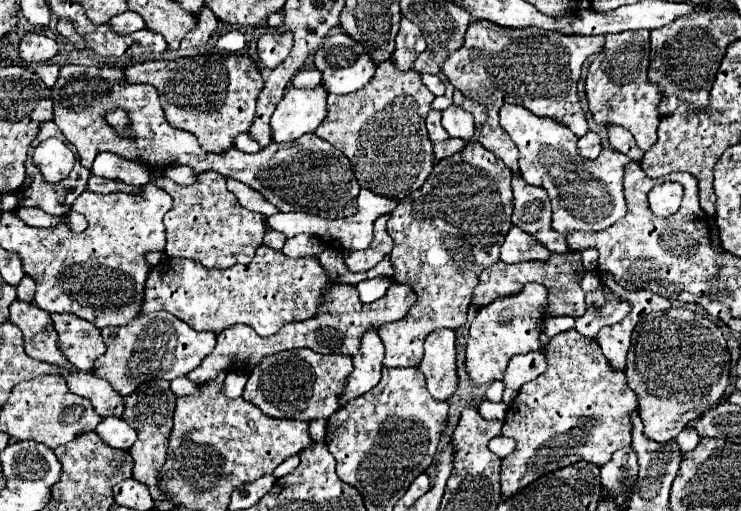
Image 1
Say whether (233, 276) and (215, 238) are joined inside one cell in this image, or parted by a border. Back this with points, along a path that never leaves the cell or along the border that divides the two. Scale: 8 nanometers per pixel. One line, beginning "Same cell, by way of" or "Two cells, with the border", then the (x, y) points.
Two cells, with the border (165, 256), (193, 259), (208, 269), (228, 269), (232, 265), (250, 263), (254, 258), (256, 249), (263, 244)

